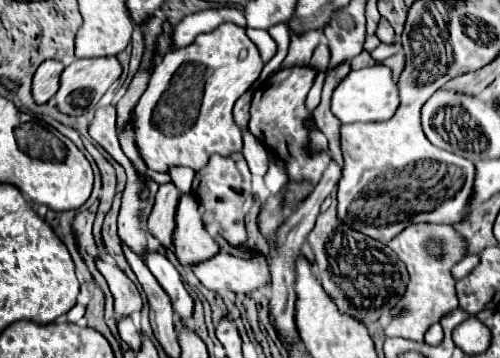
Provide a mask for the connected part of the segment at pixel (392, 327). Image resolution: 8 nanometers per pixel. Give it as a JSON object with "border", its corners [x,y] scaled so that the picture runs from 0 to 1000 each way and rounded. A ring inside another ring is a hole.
{"border":[[[838,626],[838,631],[814,631],[814,642],[806,642],[806,654],[790,659],[778,676],[778,693],[806,721],[814,754],[818,754],[818,799],[814,799],[814,821],[802,832],[802,849],[810,855],[810,872],[790,888],[790,899],[778,899],[778,911],[770,916],[774,939],[798,939],[798,944],[814,944],[814,950],[830,950],[830,955],[846,955],[846,933],[854,927],[854,916],[870,899],[878,899],[878,888],[898,872],[910,866],[914,849],[914,816],[910,816],[910,782],[902,771],[902,749],[926,721],[930,709],[930,676],[922,670],[922,659],[910,648],[906,631],[890,631],[890,626]],[[854,676],[878,676],[886,693],[882,715],[862,715],[850,687]]]}

